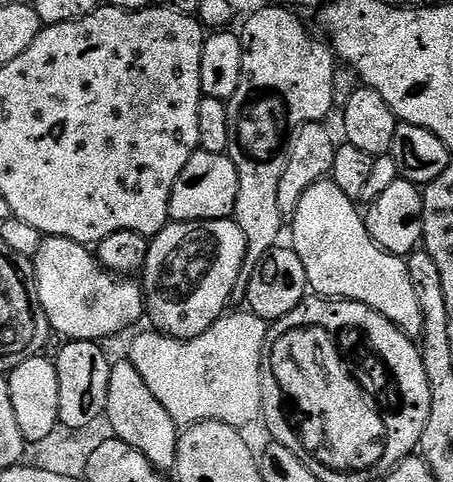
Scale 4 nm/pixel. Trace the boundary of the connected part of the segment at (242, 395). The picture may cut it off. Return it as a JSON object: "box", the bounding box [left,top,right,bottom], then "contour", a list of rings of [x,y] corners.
{"box":[127,310,269,430],"contour":[[[248,310],[242,312],[226,311],[224,316],[220,316],[207,330],[203,330],[203,334],[199,334],[190,340],[176,340],[174,336],[164,335],[156,330],[148,330],[142,336],[137,336],[133,340],[127,352],[127,359],[135,366],[135,370],[139,370],[139,375],[143,378],[143,382],[147,382],[148,389],[151,394],[155,394],[155,398],[159,398],[159,403],[163,405],[163,410],[167,410],[167,414],[171,414],[171,418],[179,426],[188,426],[198,424],[199,422],[207,422],[214,420],[215,422],[223,422],[232,428],[242,430],[248,429],[248,424],[253,424],[262,419],[261,414],[261,355],[265,349],[265,339],[269,333],[269,324],[263,318],[259,318],[255,313]]]}

